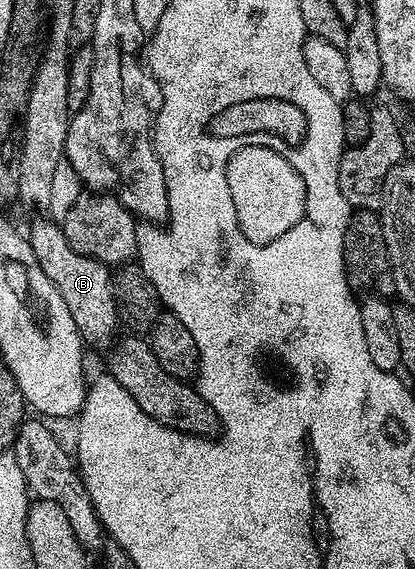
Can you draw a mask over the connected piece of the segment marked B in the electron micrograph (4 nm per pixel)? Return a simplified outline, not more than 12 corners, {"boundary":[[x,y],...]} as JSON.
{"boundary":[[62,225],[27,239],[86,345],[119,329],[110,265],[76,253]]}

